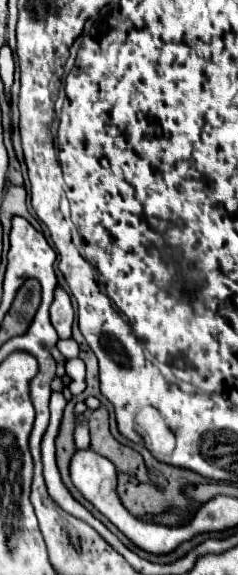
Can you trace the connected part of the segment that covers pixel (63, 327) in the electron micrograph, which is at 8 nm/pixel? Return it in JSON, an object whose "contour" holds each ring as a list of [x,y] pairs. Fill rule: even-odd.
{"contour":[[[57,287],[55,291],[55,301],[51,305],[51,323],[59,335],[59,339],[69,339],[71,337],[71,325],[75,319],[75,311],[71,307],[69,295]]]}

